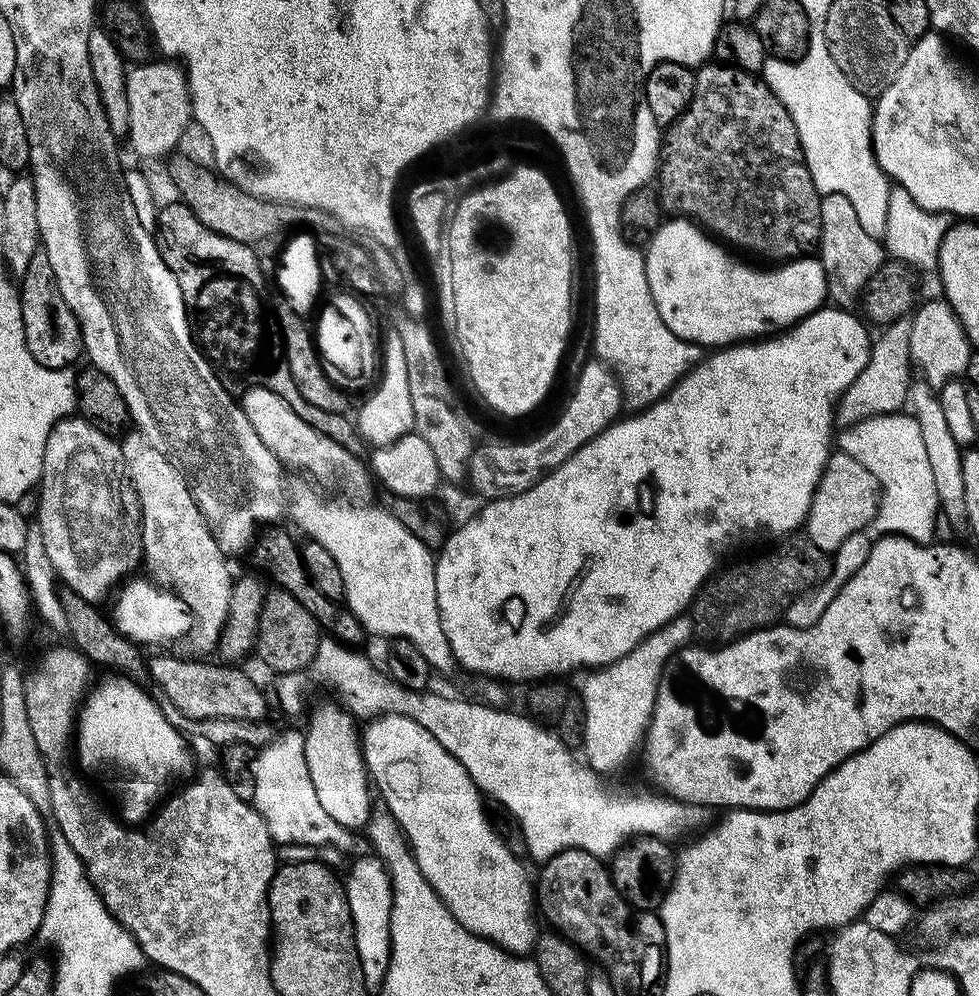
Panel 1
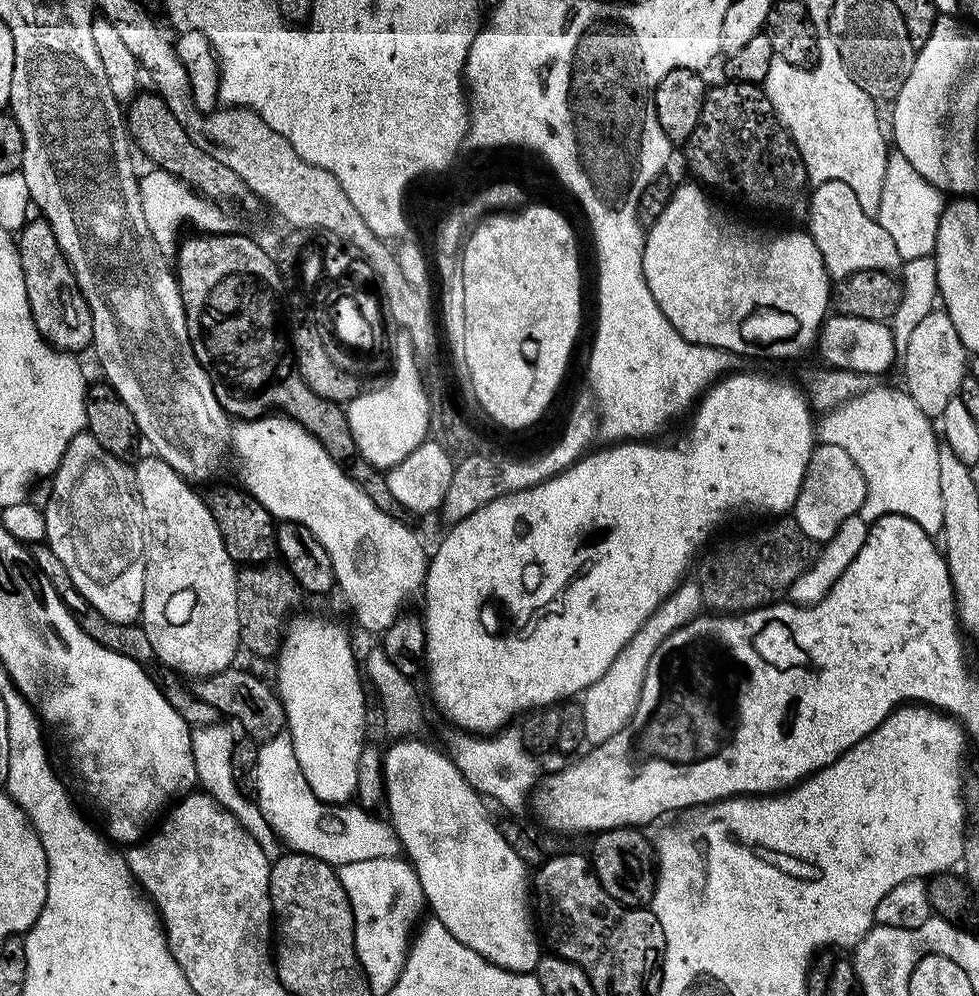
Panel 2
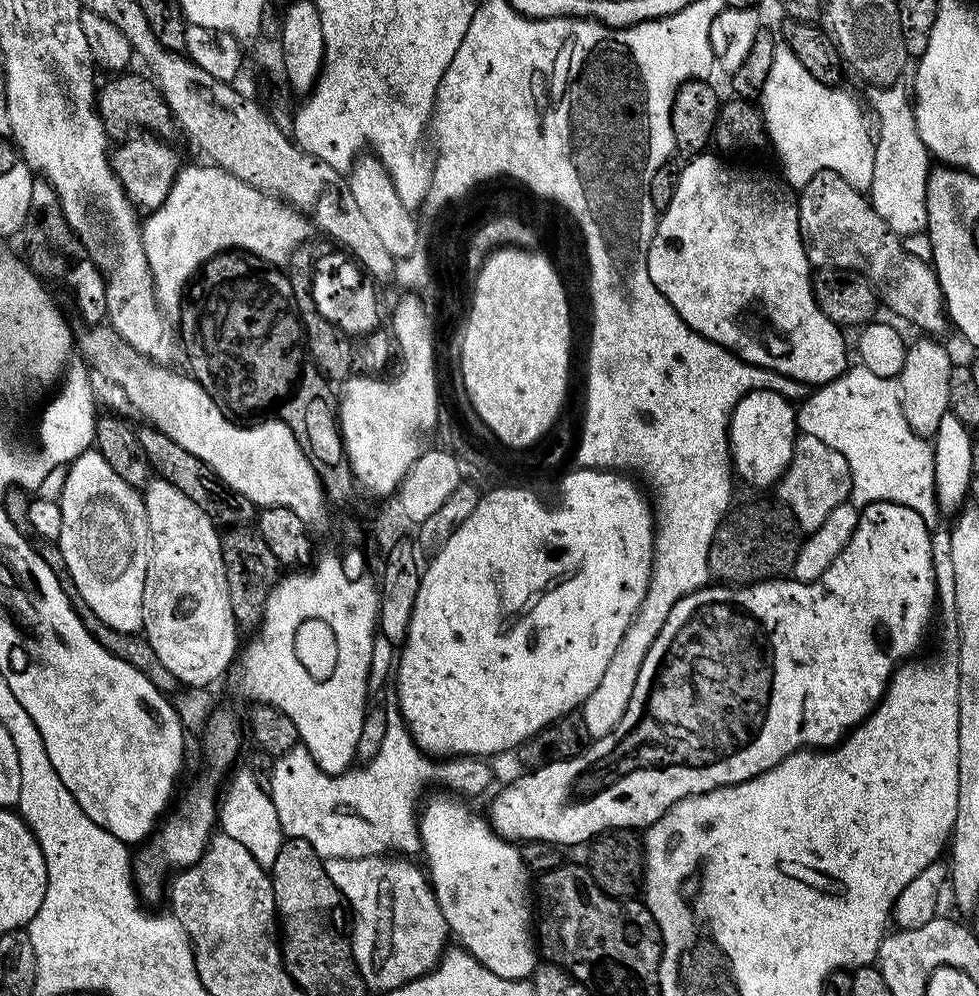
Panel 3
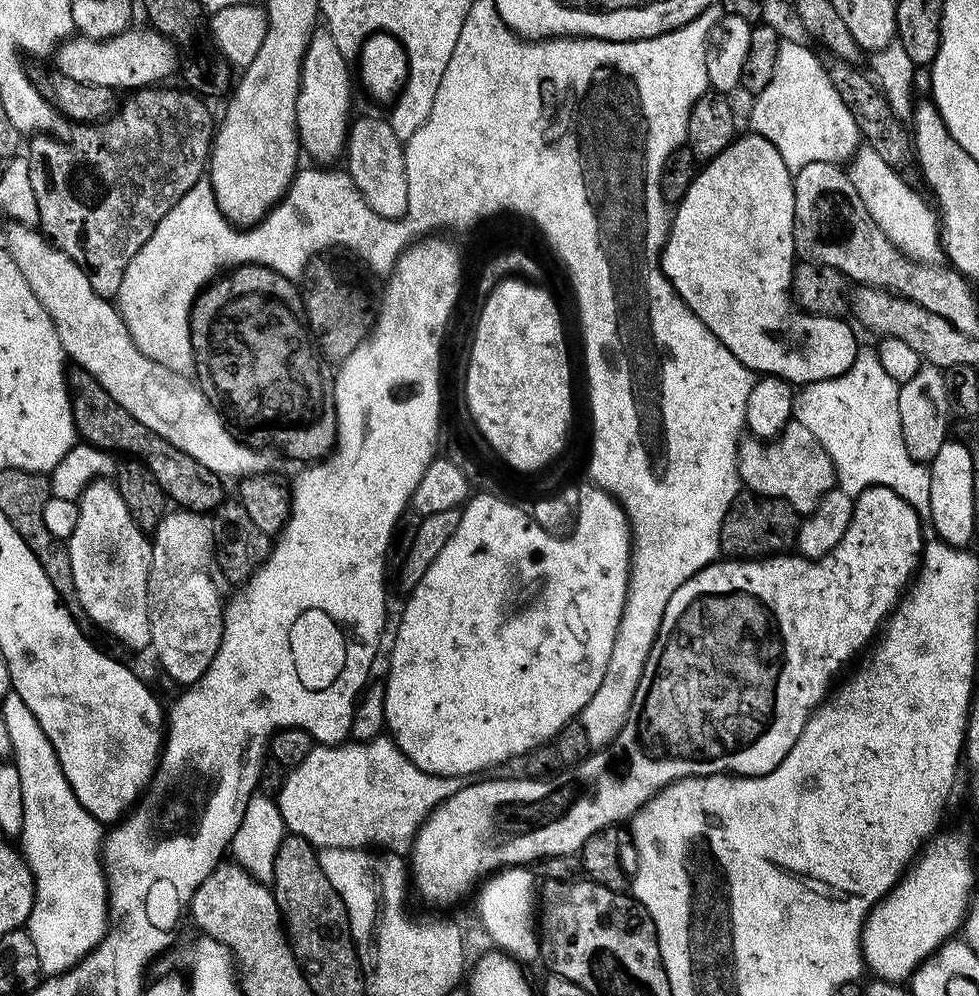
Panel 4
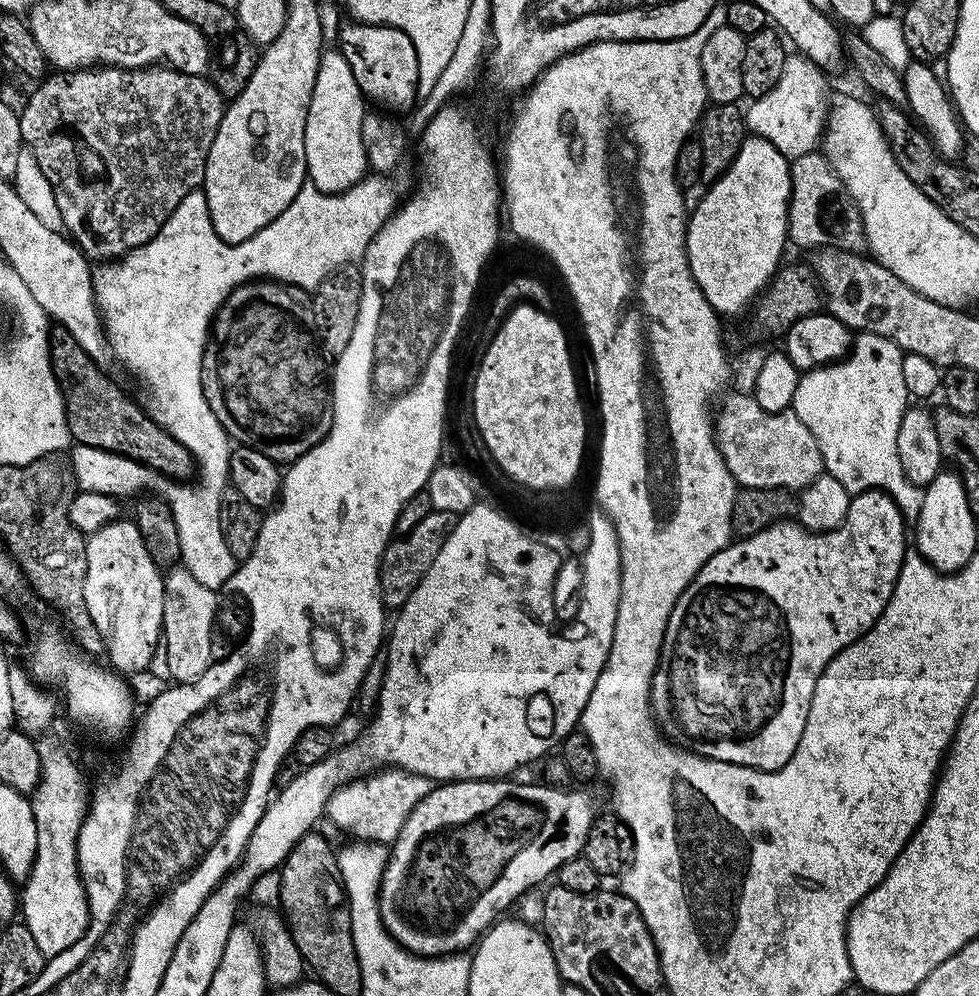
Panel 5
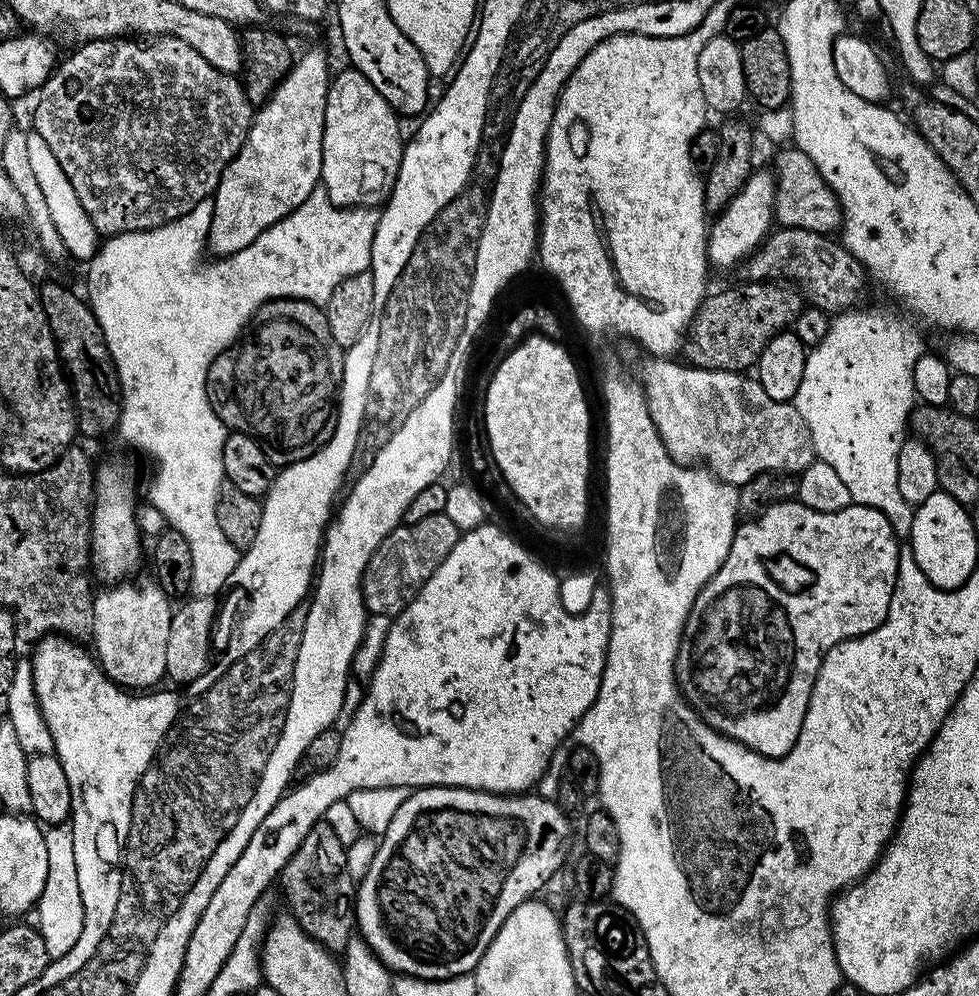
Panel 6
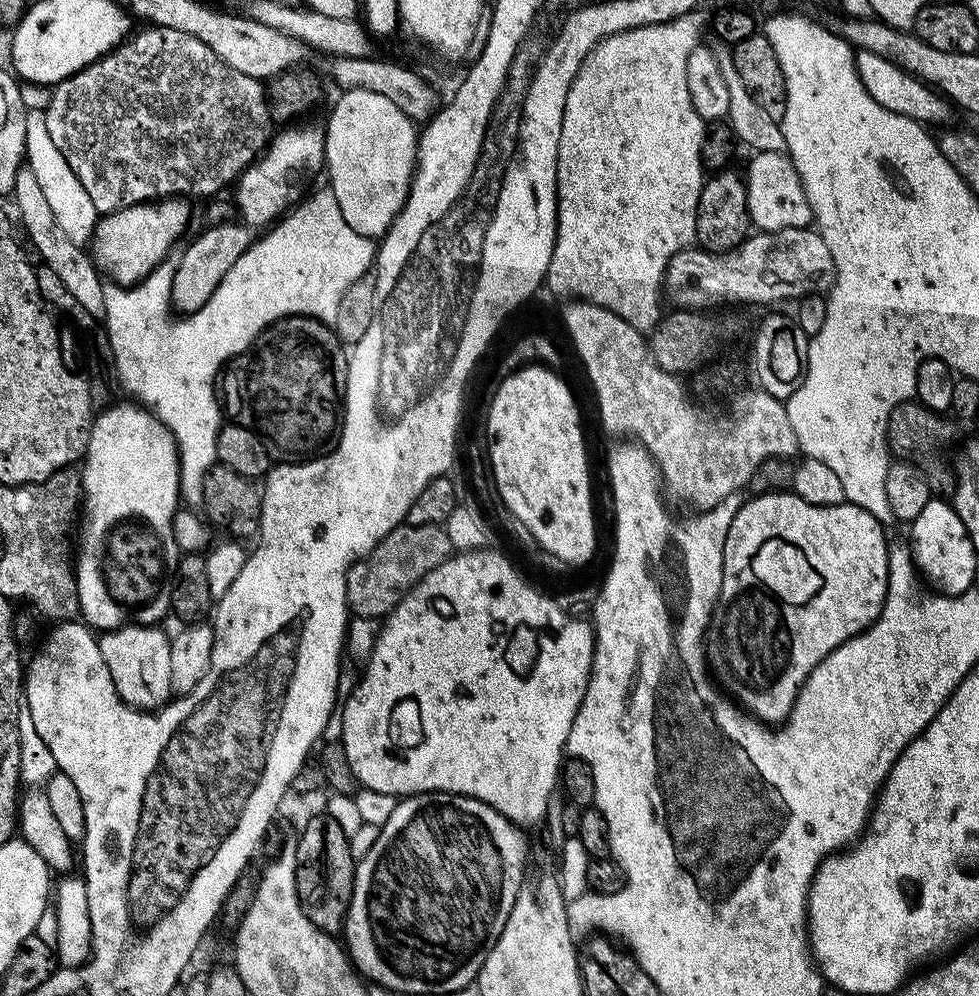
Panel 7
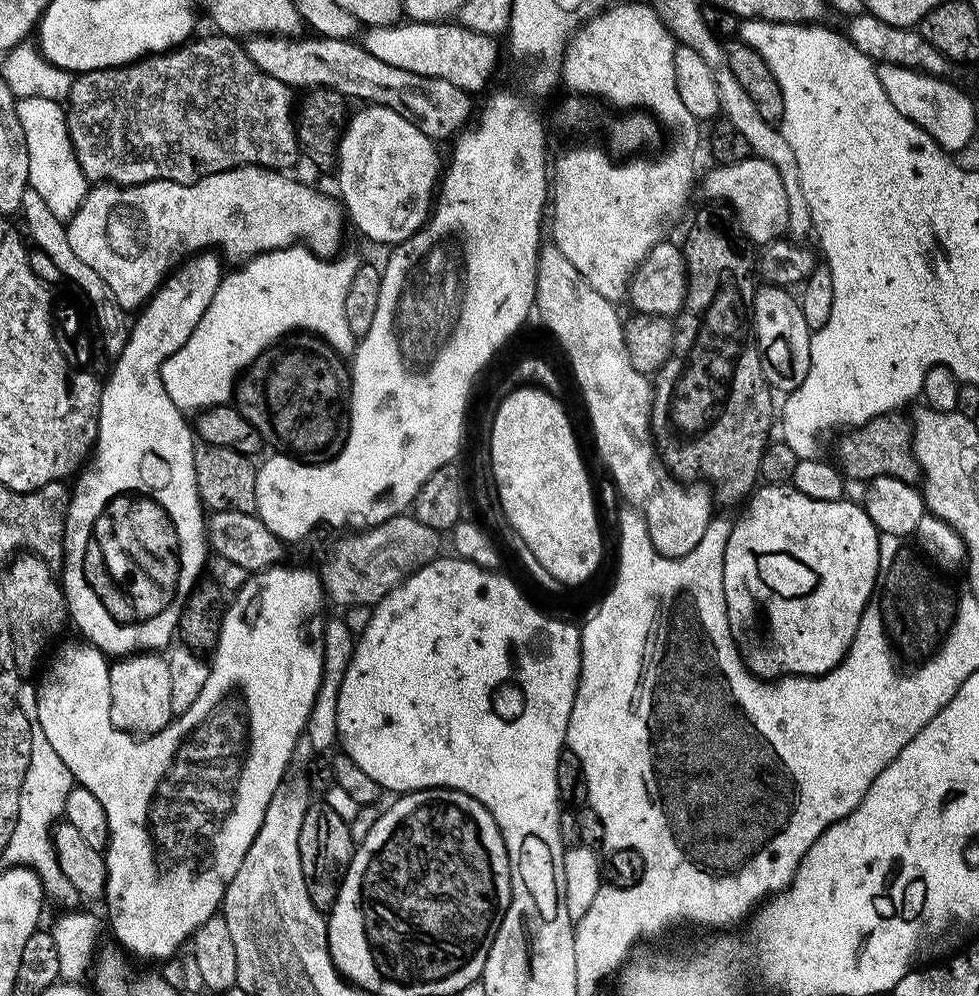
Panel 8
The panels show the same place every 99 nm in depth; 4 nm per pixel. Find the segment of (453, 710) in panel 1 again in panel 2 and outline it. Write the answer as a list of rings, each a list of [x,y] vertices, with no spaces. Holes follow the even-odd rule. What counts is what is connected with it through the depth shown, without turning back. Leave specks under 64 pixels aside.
[[[452,730],[449,733],[446,751],[477,792],[485,797],[493,796],[504,808],[520,808],[529,803],[542,771],[536,765],[537,757],[528,751],[519,731],[501,730],[491,734],[473,734]]]

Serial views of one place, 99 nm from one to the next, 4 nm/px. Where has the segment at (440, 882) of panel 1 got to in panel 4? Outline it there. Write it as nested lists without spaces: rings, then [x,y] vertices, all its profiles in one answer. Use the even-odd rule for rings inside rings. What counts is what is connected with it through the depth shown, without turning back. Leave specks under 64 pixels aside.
[[[517,866],[503,869],[487,877],[479,885],[480,897],[476,900],[476,912],[484,932],[493,940],[499,951],[517,962],[536,960],[540,954],[538,935],[538,880],[533,869]]]

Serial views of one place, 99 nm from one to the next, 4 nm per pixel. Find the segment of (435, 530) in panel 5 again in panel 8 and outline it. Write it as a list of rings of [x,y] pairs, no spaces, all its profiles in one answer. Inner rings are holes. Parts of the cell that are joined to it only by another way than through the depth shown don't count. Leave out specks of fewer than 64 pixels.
[[[401,514],[373,528],[341,536],[344,537],[333,546],[322,571],[327,599],[340,604],[341,609],[350,606],[372,608],[403,580],[441,555],[441,533],[435,532],[430,526],[422,526],[422,522],[418,522],[412,514]]]

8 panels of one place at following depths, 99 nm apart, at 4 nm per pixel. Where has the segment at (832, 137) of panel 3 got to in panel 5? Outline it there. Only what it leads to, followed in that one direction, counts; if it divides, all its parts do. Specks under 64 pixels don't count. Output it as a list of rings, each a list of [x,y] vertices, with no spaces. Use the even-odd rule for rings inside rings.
[[[799,54],[785,55],[782,74],[766,94],[755,97],[746,108],[746,128],[751,135],[766,138],[783,156],[795,158],[817,151],[830,111],[830,99],[824,93],[825,73],[820,67]]]

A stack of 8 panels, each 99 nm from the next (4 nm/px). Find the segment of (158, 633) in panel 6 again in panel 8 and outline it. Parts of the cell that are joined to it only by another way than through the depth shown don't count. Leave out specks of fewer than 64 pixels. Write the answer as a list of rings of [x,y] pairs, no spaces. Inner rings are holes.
[[[137,652],[117,659],[109,667],[110,722],[123,732],[151,734],[161,732],[174,718],[170,706],[170,666],[163,655]]]

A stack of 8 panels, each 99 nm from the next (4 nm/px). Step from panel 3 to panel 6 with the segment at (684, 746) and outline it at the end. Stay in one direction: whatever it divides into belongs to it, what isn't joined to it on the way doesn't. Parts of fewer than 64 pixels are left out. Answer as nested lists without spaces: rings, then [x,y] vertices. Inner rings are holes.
[[[793,498],[783,500],[780,504],[772,504],[755,518],[745,519],[737,527],[722,566],[712,575],[711,580],[704,583],[698,598],[694,598],[690,614],[684,618],[684,638],[680,642],[679,652],[676,653],[676,682],[683,699],[685,696],[696,703],[695,711],[714,731],[730,737],[731,740],[737,740],[739,744],[745,744],[759,756],[784,756],[796,745],[796,739],[802,730],[810,694],[814,690],[814,682],[824,655],[834,646],[838,646],[838,642],[853,640],[855,636],[865,636],[870,634],[870,630],[882,626],[890,610],[890,598],[896,589],[901,547],[895,530],[890,526],[890,522],[886,522],[886,514],[861,504],[853,503],[846,506],[846,510],[819,512],[810,510],[810,506]],[[417,788],[411,794],[405,795],[402,806],[398,806],[398,814],[394,814],[394,818],[390,822],[390,826],[379,837],[376,845],[376,853],[374,854],[374,862],[370,862],[370,870],[366,870],[366,874],[358,882],[358,887],[354,892],[354,924],[358,929],[359,935],[370,946],[370,950],[379,958],[379,960],[387,966],[394,974],[401,976],[413,976],[419,980],[449,980],[455,976],[466,976],[475,973],[476,967],[480,964],[480,959],[486,954],[486,950],[490,946],[490,942],[498,934],[498,930],[502,926],[502,922],[506,922],[506,918],[510,918],[510,914],[523,900],[535,897],[540,894],[544,888],[544,883],[559,870],[564,864],[564,859],[568,856],[568,847],[572,844],[572,824],[568,821],[569,813],[561,808],[555,799],[547,800],[544,796],[532,796],[536,794],[501,794],[498,792],[475,792],[473,788]]]

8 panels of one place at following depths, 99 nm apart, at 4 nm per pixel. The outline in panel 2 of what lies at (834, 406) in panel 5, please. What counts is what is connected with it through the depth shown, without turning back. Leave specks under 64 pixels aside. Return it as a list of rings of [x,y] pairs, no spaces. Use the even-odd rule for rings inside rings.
[[[865,387],[831,412],[823,413],[818,420],[818,440],[846,450],[862,470],[862,478],[866,478],[866,498],[860,507],[863,520],[871,522],[886,514],[902,514],[922,526],[924,464],[938,464],[938,432],[930,417],[914,406],[914,398],[896,388]]]

